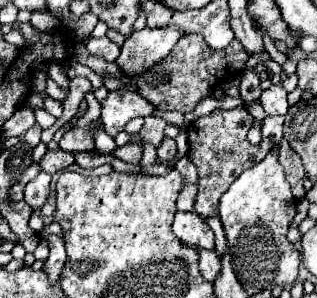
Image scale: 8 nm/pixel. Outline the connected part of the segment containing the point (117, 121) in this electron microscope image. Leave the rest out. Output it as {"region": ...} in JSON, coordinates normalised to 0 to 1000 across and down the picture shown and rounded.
{"region":[[[347,305],[334,339],[322,339],[322,413],[328,440],[353,460],[366,460],[391,419],[423,393],[473,393],[486,379],[486,359],[416,305]]]}

